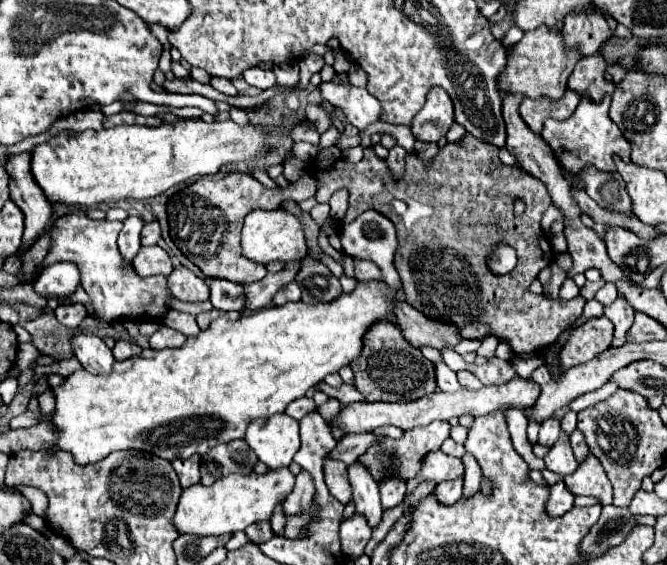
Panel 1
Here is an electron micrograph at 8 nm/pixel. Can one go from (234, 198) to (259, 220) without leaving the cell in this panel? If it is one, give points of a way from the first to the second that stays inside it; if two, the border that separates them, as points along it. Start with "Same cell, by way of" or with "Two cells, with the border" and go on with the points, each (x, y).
Two cells, with the border (266, 264), (255, 264), (255, 261), (247, 260), (247, 257), (243, 256), (241, 244), (243, 222), (248, 213), (255, 210), (276, 210), (279, 208)

